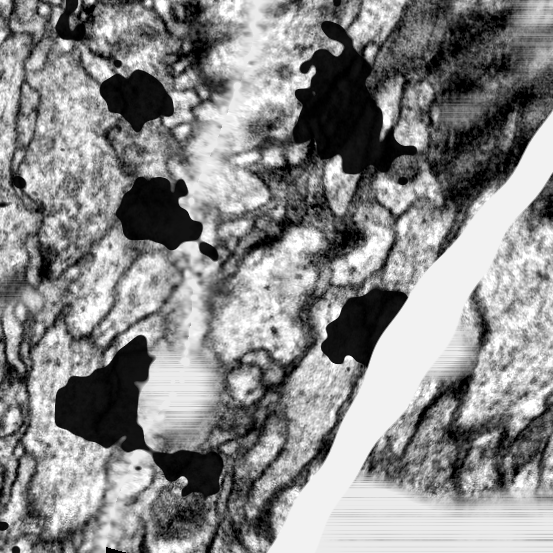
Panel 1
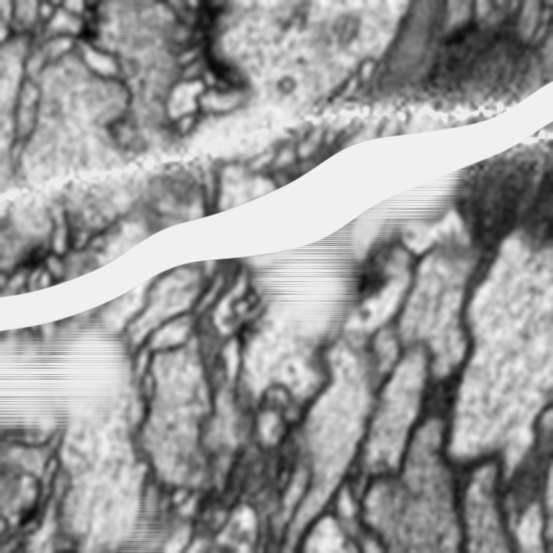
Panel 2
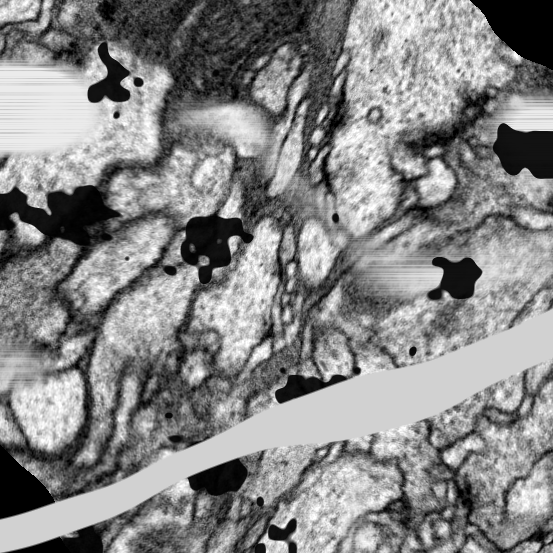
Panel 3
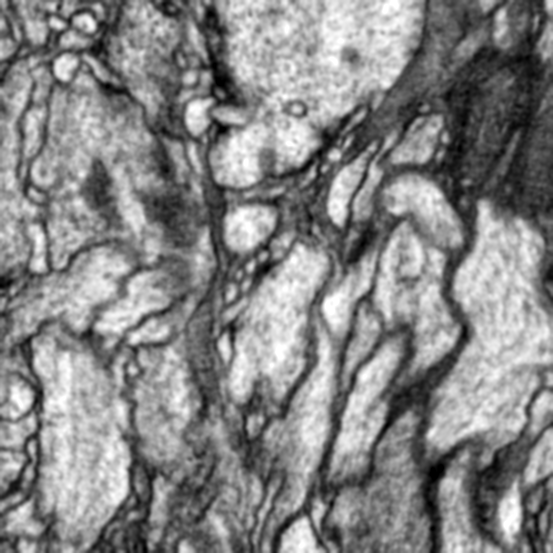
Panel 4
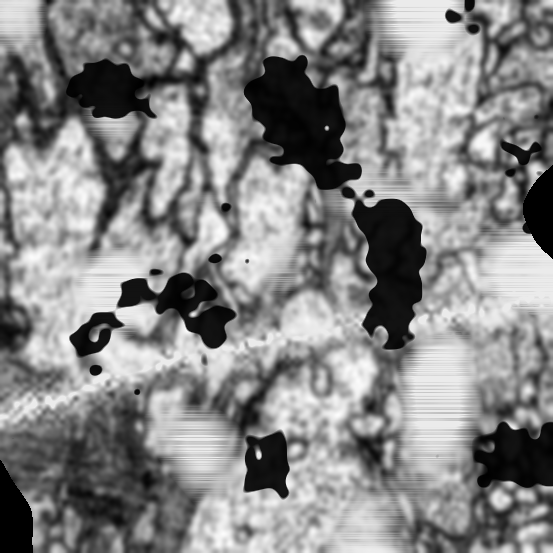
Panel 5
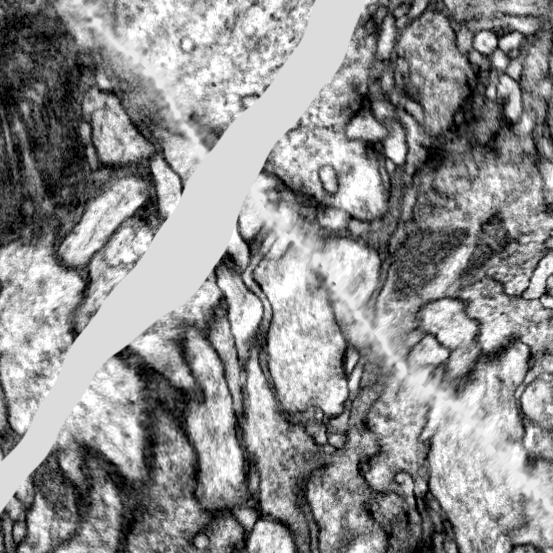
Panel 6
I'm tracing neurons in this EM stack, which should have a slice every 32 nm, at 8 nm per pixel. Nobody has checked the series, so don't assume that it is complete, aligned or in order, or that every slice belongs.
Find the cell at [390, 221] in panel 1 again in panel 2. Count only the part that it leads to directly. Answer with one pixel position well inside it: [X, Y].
[377, 309]

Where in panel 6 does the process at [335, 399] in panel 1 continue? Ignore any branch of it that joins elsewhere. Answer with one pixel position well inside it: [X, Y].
[282, 453]

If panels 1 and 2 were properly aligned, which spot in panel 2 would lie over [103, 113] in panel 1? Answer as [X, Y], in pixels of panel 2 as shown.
[107, 106]

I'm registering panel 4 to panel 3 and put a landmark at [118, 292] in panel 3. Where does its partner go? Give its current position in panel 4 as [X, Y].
[339, 426]

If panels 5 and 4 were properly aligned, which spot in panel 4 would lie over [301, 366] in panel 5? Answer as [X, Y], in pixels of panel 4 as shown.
[283, 173]

